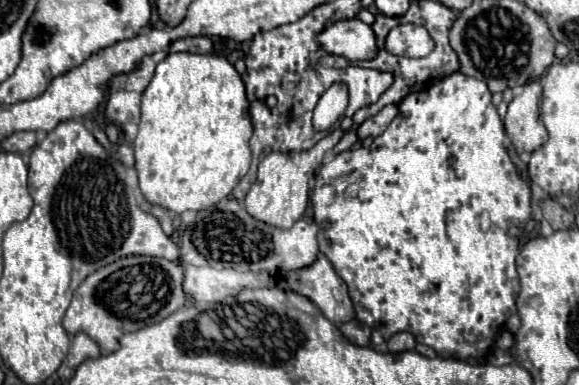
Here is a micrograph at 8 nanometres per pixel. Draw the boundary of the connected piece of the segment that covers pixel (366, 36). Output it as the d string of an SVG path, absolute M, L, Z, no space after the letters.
M360 19L334 21L324 31L316 33L316 43L322 51L342 55L350 61L372 59L376 53L374 31Z

